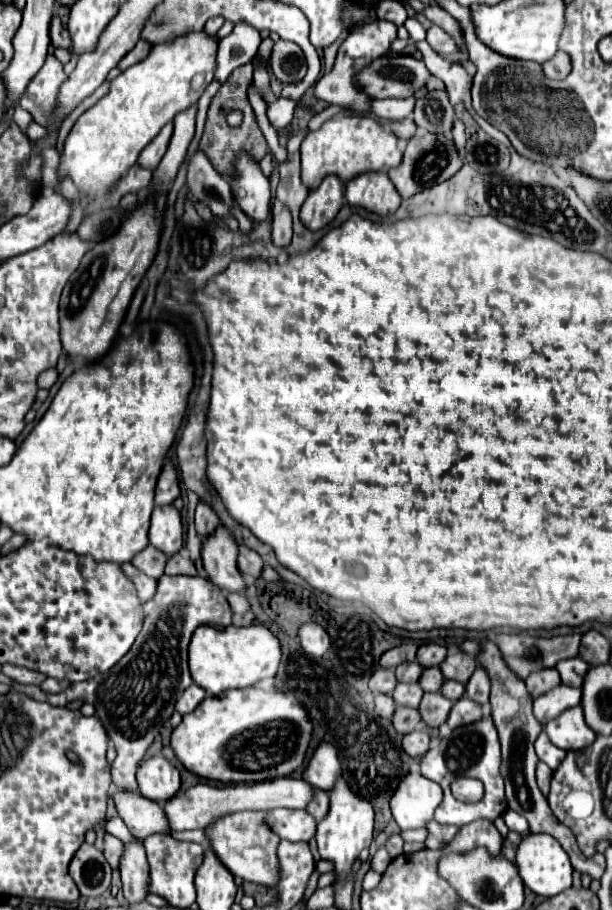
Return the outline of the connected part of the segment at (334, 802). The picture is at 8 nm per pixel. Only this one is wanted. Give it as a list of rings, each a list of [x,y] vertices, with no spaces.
[[[340,776],[340,782],[328,792],[330,794],[330,810],[328,814],[318,822],[318,852],[324,860],[332,860],[336,864],[334,872],[338,874],[336,882],[346,880],[346,876],[352,876],[352,862],[358,858],[360,850],[368,848],[372,842],[372,830],[374,830],[374,810],[372,804],[364,798],[358,798],[350,786]]]

